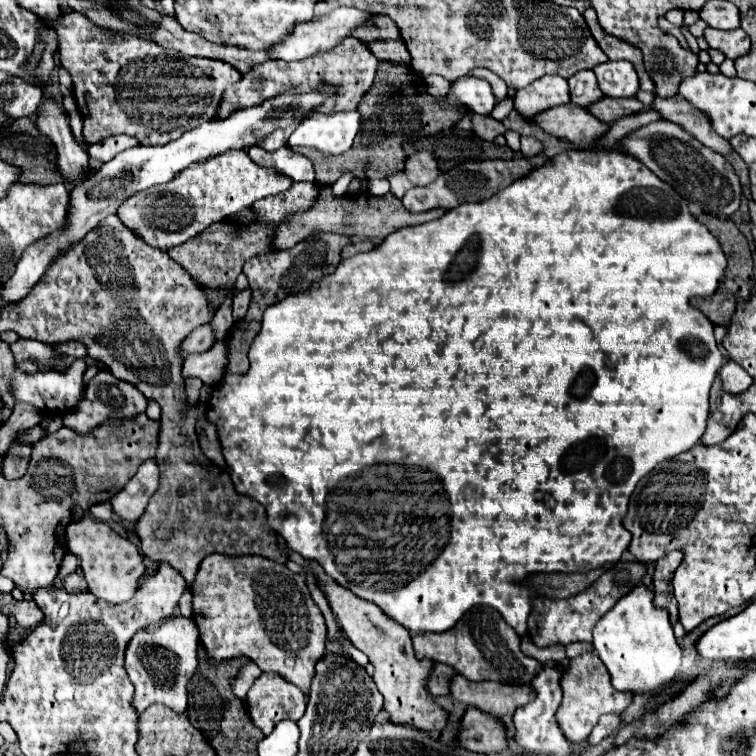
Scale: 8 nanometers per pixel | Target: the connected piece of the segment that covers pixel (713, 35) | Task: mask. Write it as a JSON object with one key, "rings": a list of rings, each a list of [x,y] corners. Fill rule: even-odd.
{"rings":[[[706,28],[704,38],[710,48],[722,50],[726,58],[734,60],[738,56],[744,56],[750,50],[750,38],[742,28],[736,30],[716,30],[716,28]]]}

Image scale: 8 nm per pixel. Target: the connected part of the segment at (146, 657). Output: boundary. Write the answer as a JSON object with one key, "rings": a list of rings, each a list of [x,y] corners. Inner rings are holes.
{"rings":[[[170,618],[166,620],[160,628],[156,630],[140,630],[128,644],[126,648],[126,672],[130,676],[130,682],[134,684],[136,692],[134,692],[134,700],[132,706],[142,714],[148,706],[152,704],[164,704],[168,708],[172,708],[174,712],[186,712],[188,708],[188,684],[190,680],[196,676],[198,672],[198,628],[194,624],[192,618]]]}

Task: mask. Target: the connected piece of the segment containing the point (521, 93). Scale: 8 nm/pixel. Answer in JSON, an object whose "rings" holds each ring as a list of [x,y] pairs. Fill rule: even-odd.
{"rings":[[[542,76],[540,80],[528,84],[528,88],[520,88],[514,96],[514,108],[526,118],[568,102],[568,82],[560,76]]]}

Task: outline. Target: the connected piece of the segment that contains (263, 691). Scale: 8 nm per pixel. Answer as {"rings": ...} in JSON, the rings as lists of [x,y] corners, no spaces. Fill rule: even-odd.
{"rings":[[[262,674],[246,694],[248,714],[256,728],[266,736],[278,720],[298,720],[306,708],[306,696],[294,684],[288,684],[280,674]]]}

